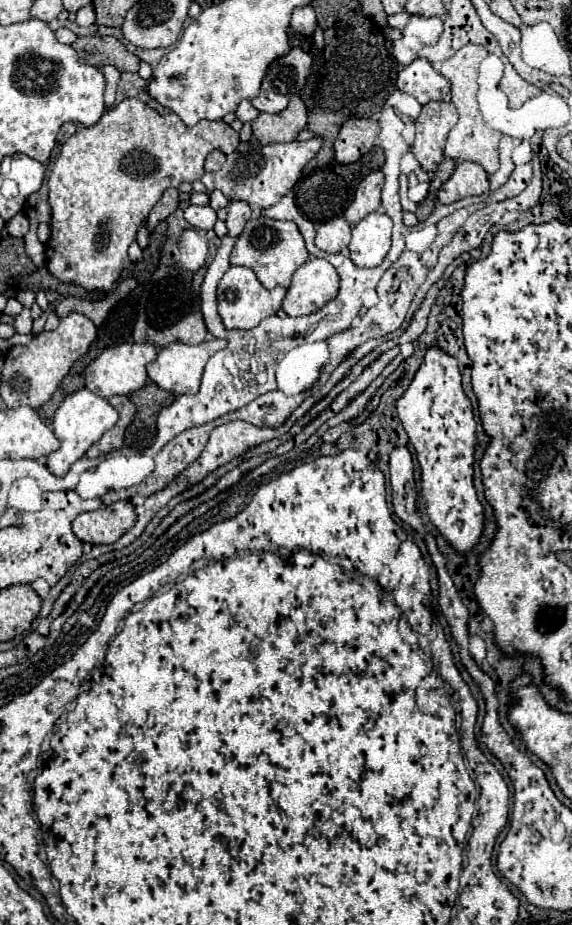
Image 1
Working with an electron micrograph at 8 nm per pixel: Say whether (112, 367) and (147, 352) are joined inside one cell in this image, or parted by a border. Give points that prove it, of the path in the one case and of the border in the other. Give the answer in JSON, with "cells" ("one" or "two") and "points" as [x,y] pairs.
{"cells":"one","points":[[126,365],[139,348]]}

